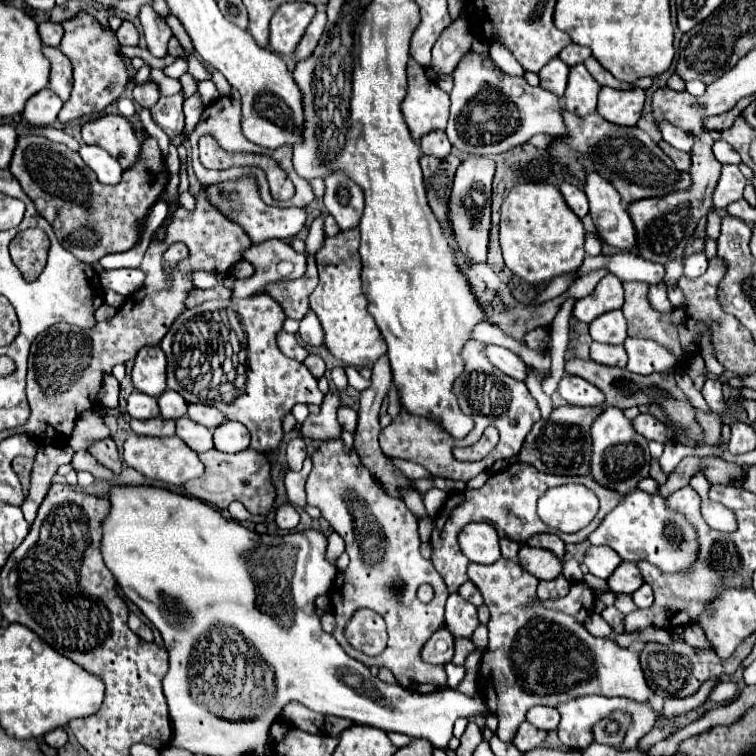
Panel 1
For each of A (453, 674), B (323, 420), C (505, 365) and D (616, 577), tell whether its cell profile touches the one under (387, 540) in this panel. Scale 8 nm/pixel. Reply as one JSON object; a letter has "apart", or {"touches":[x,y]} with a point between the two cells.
{"A":{"touches":[446,675]},"B":{"touches":[332,439]},"C":"apart","D":"apart"}

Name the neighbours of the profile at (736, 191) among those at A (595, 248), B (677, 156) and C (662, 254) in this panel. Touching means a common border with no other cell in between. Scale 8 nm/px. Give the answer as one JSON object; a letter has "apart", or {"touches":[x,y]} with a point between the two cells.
{"A":"apart","B":"apart","C":{"touches":[716,186]}}

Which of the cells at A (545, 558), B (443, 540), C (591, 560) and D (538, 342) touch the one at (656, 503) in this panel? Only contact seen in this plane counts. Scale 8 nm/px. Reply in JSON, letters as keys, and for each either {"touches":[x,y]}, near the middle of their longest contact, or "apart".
{"A":"apart","B":{"touches":[605,516]},"C":{"touches":[610,548]},"D":"apart"}

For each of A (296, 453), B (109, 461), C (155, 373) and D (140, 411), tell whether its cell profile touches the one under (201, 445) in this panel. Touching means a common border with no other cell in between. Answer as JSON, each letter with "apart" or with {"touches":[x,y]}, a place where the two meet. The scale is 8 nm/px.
{"A":"apart","B":"apart","C":"apart","D":"apart"}

